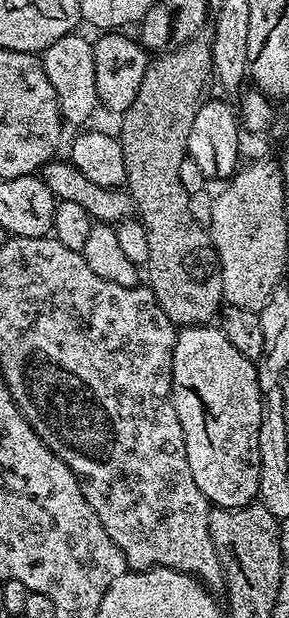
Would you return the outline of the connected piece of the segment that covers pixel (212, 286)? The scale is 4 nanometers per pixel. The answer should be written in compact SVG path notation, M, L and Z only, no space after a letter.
M201 40L188 41L154 56L143 75L143 83L139 83L135 103L131 103L131 107L127 107L120 118L119 140L123 147L123 163L127 163L125 185L133 196L136 216L147 231L147 243L151 243L147 285L152 289L159 307L163 307L163 315L167 315L174 327L208 325L218 316L223 305L223 275L217 258L217 248L213 245L208 228L195 223L191 215L190 194L179 180L179 163L183 163L189 151L187 135L191 135L191 127L195 123L195 115L199 115L199 107L203 107L210 96L209 84L212 86L215 81L212 44L208 40Z

